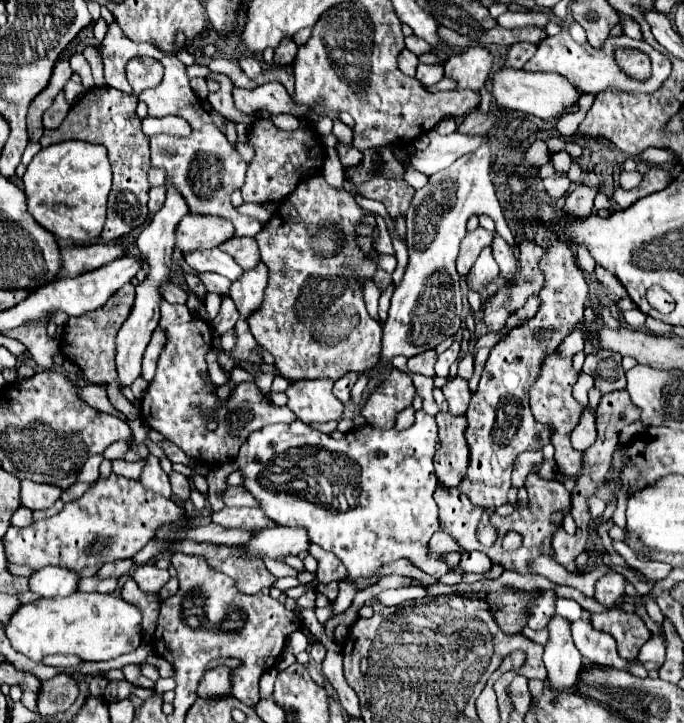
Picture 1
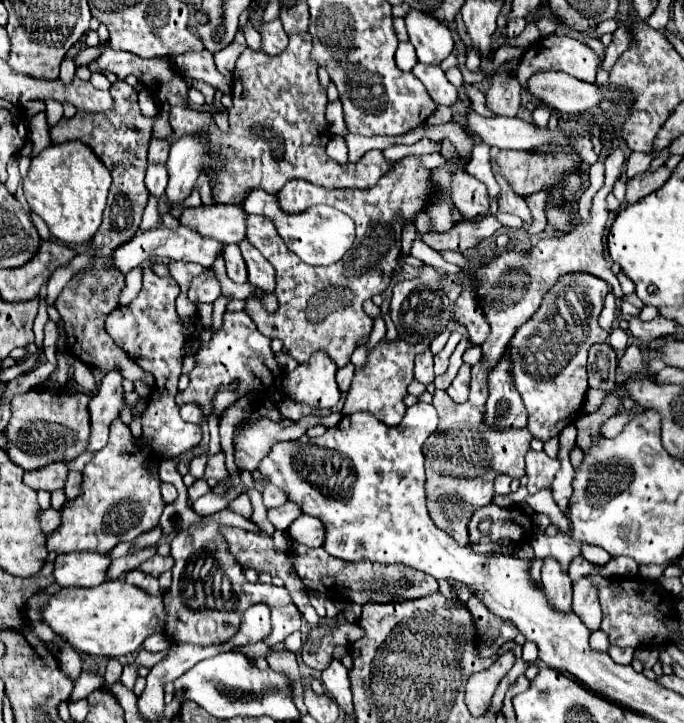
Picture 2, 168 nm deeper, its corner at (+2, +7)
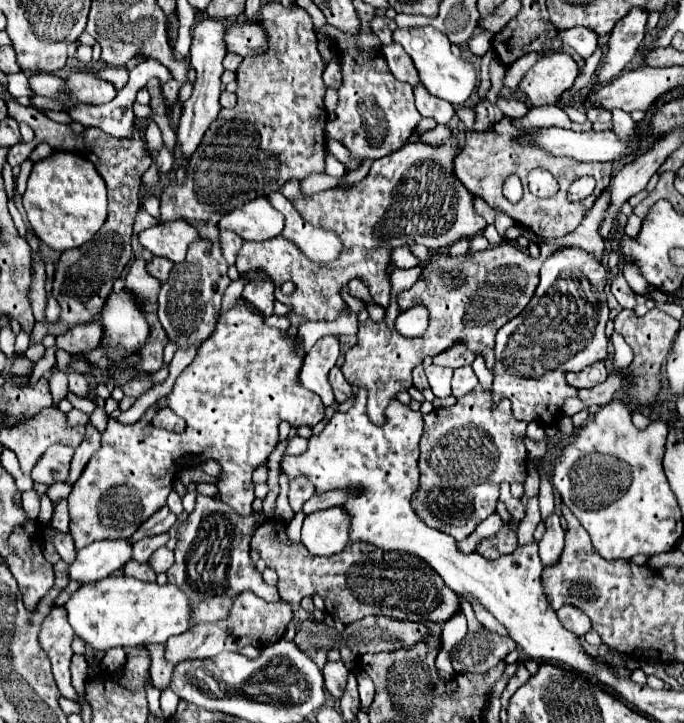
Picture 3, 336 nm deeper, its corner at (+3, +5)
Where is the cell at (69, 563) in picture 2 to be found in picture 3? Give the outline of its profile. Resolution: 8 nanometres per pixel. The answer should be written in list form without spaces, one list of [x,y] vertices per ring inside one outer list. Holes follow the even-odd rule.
[[[127,539],[95,541],[77,551],[75,561],[69,565],[69,581],[81,585],[101,581],[119,571],[131,559],[131,543]]]

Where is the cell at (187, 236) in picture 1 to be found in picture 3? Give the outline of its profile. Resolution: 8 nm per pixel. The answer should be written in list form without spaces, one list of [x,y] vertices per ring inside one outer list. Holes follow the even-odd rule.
[[[263,197],[247,201],[243,207],[233,209],[231,213],[227,213],[227,217],[221,219],[219,229],[231,229],[237,235],[241,235],[241,239],[245,241],[265,241],[271,237],[277,237],[283,231],[283,215],[277,209],[271,209],[271,203]]]

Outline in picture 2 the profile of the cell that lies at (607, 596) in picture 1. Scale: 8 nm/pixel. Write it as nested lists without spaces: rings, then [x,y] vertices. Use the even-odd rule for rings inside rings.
[[[578,579],[574,583],[574,599],[572,599],[572,611],[580,617],[580,621],[590,629],[598,631],[602,621],[600,603],[596,599],[596,587],[588,583],[588,579]]]

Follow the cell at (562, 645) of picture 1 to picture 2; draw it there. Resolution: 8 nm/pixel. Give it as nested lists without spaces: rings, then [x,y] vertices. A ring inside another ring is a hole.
[[[546,557],[542,565],[542,587],[554,607],[560,607],[562,611],[570,611],[572,603],[572,579],[568,573],[560,567],[560,563],[554,557]]]

